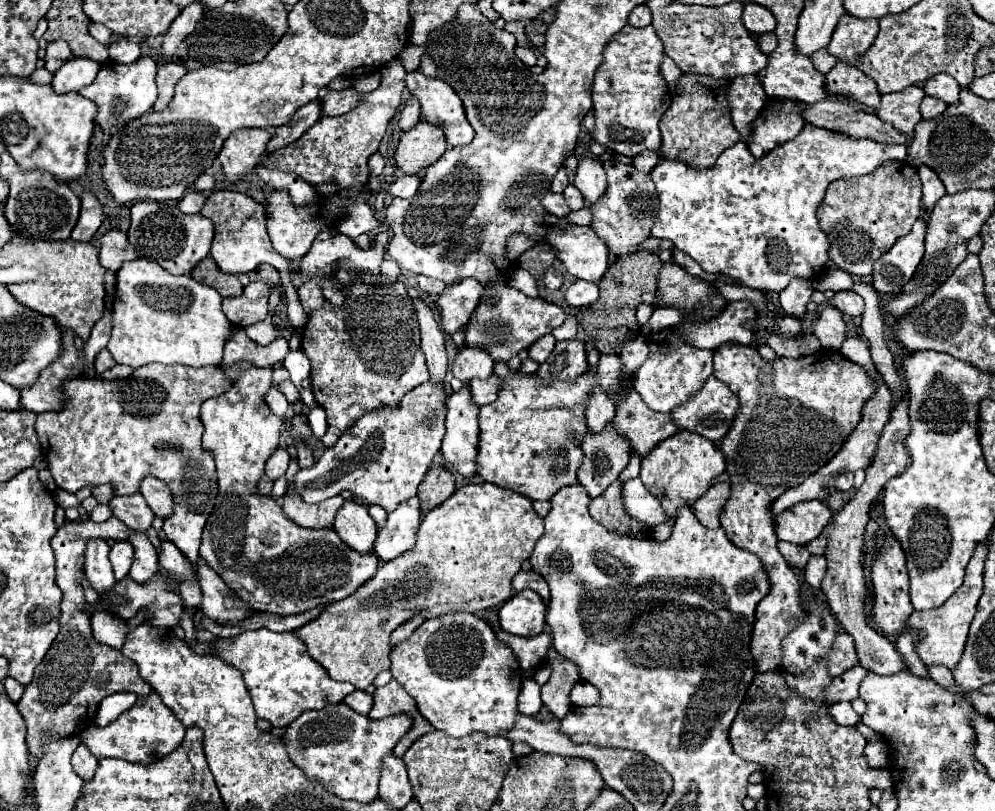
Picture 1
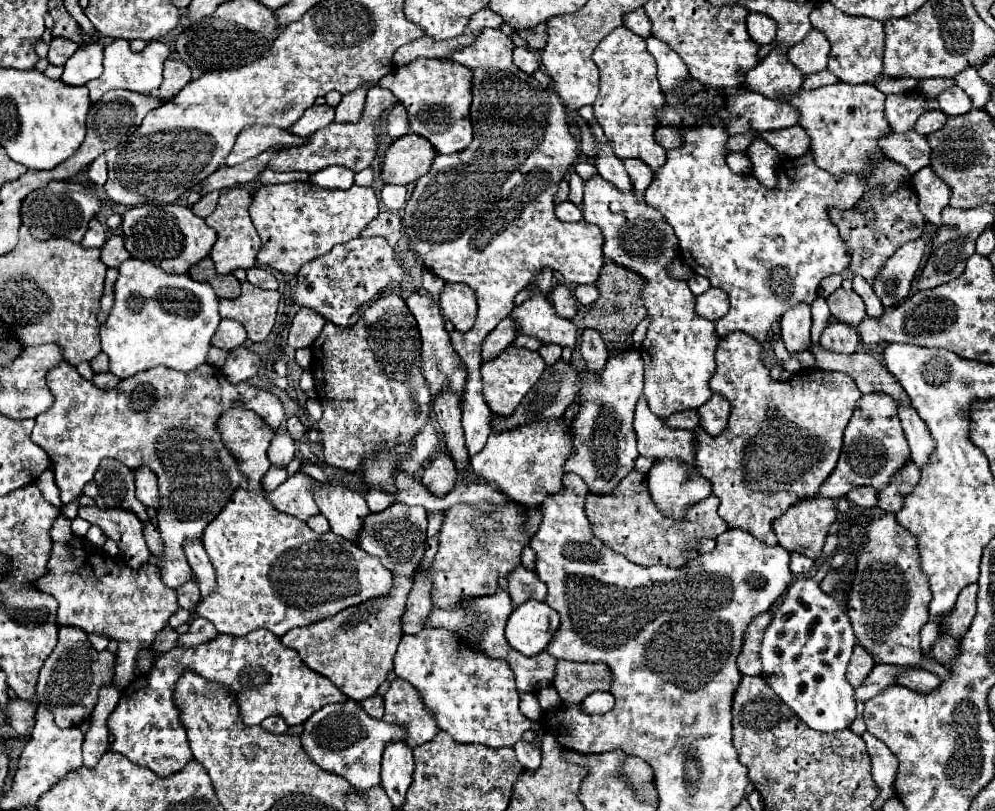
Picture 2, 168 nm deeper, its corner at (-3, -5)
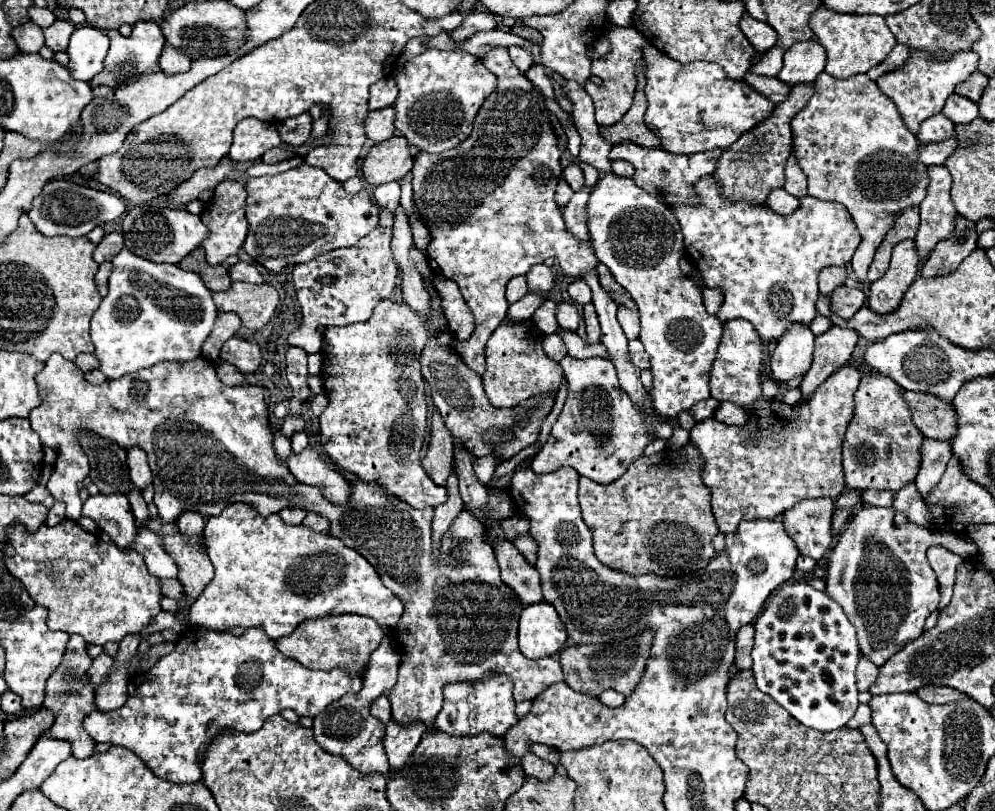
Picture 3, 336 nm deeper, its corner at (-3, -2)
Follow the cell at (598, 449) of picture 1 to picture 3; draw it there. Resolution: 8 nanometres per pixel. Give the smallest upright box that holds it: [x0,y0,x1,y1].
[532,356,654,484]

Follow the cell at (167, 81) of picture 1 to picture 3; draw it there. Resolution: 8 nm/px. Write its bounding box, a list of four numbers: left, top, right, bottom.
[160,46,190,74]

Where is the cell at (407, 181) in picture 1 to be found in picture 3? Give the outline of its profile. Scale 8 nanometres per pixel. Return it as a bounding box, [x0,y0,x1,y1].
[372,182,400,212]

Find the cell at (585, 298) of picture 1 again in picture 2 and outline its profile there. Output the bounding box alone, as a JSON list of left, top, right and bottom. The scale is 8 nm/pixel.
[574,285,598,305]

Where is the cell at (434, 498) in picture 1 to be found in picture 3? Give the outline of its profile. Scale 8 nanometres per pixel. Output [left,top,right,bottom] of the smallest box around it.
[422,412,454,486]

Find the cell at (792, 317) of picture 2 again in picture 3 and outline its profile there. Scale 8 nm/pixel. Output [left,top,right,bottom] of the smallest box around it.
[770,324,814,382]

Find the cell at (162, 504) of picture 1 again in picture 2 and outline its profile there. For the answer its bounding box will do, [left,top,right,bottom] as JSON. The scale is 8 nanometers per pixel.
[136,467,160,509]

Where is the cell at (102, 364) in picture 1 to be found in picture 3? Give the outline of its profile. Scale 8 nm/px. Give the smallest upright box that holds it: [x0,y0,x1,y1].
[74,354,98,372]

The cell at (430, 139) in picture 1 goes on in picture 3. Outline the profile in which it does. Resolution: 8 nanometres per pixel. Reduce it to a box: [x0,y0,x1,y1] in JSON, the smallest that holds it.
[362,136,412,188]

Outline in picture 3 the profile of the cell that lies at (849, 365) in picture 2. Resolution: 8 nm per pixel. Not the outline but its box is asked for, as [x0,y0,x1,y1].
[904,392,958,444]

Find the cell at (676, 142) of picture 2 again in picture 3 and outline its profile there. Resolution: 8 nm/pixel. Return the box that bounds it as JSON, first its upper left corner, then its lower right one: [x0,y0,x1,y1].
[598,67,660,148]

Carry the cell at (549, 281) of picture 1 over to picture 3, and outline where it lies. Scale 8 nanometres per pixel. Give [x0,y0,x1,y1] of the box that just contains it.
[556,302,580,332]

